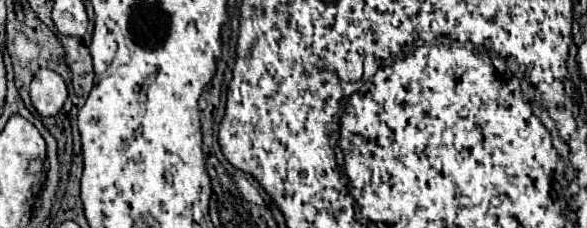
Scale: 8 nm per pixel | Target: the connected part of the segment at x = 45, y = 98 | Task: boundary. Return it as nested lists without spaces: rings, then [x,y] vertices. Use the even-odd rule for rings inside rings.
[[[38,69],[30,83],[30,99],[42,117],[54,117],[68,97],[64,79],[50,69]]]

